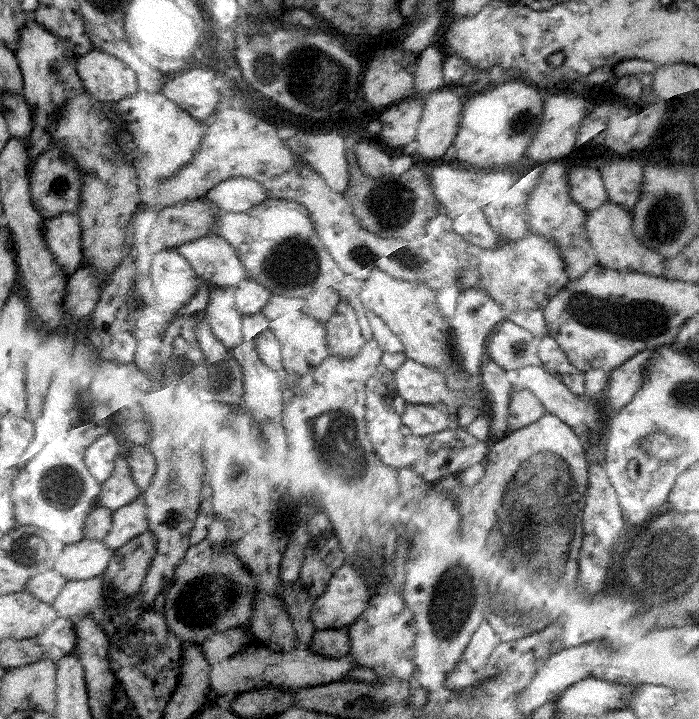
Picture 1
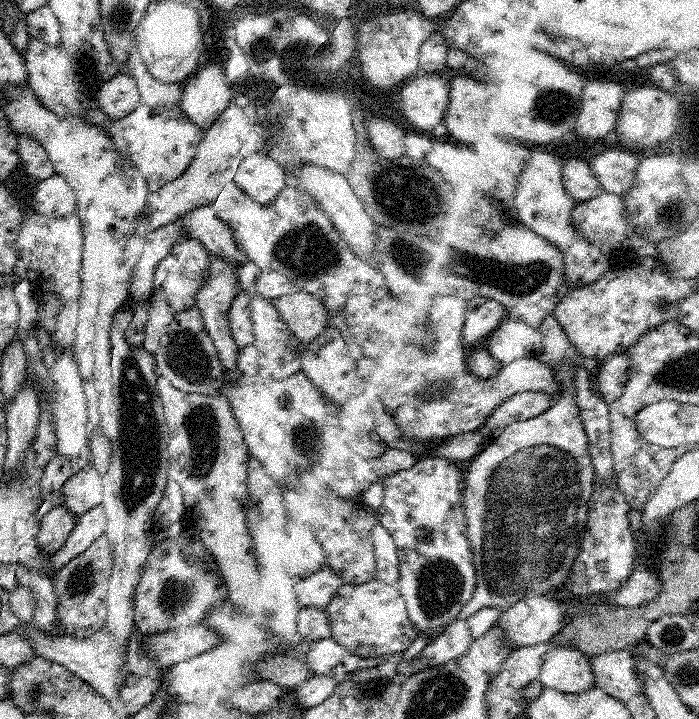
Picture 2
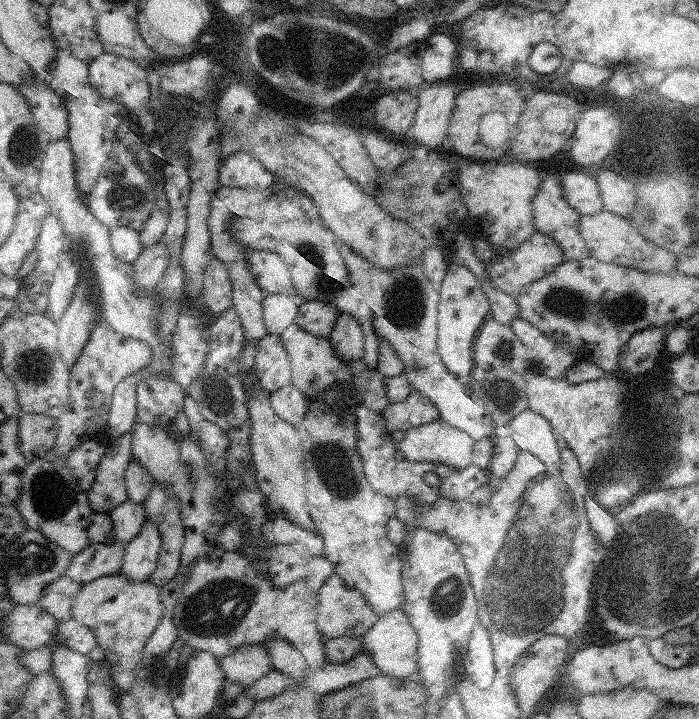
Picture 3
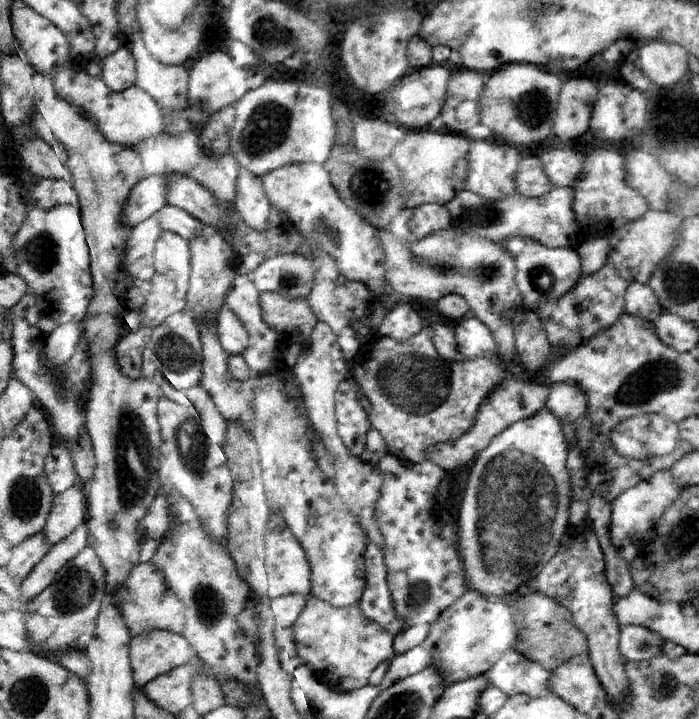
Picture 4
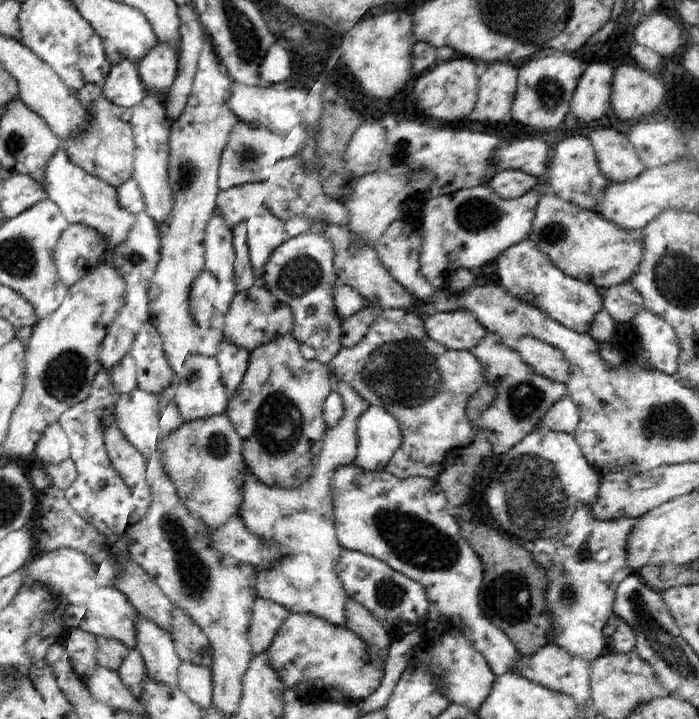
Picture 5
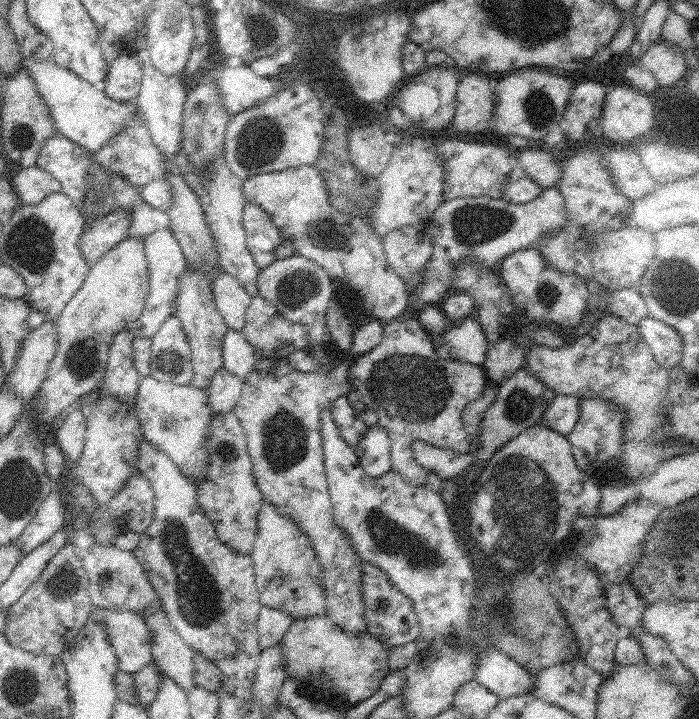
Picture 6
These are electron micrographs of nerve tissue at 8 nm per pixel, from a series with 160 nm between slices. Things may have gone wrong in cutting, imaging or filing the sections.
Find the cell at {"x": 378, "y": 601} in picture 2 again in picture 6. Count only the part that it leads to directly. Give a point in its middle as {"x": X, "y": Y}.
{"x": 348, "y": 669}

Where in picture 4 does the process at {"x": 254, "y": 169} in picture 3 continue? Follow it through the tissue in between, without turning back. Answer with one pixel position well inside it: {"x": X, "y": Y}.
{"x": 252, "y": 203}

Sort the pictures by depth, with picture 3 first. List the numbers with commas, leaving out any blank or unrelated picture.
3, 1, 2, 4, 6, 5

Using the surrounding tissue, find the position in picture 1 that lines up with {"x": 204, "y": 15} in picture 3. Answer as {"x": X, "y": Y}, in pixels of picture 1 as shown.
{"x": 202, "y": 31}

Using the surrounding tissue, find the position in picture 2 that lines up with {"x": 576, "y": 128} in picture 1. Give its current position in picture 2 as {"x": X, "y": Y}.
{"x": 611, "y": 116}

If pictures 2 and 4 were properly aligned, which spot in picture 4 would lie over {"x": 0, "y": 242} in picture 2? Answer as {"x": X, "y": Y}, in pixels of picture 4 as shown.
{"x": 14, "y": 242}

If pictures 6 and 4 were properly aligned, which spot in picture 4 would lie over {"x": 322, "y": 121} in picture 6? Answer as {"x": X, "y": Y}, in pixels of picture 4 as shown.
{"x": 318, "y": 112}

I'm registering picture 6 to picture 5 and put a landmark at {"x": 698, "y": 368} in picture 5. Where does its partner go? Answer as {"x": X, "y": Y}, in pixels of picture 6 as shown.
{"x": 684, "y": 366}

